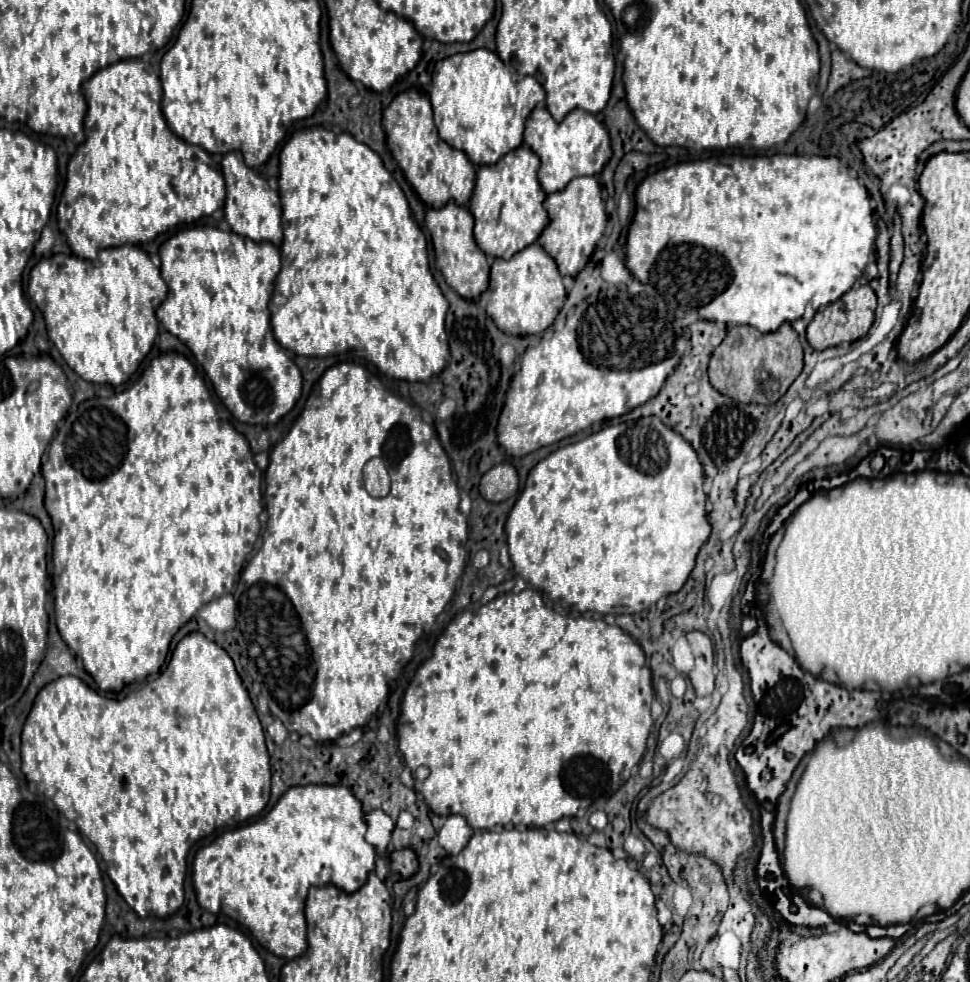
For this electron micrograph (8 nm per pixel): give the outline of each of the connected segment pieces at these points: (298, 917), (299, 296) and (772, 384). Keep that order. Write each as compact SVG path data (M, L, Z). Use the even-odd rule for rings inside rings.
M303 785L303 787L291 787L287 789L281 799L275 803L275 807L265 815L265 817L259 817L257 821L253 823L247 823L247 825L241 825L233 831L225 831L221 833L215 841L211 841L209 845L205 847L199 847L197 853L195 853L195 859L193 859L193 887L195 887L195 895L197 895L197 903L211 911L211 913L223 913L231 919L235 919L237 923L241 923L243 927L247 927L251 931L251 935L265 947L269 949L271 953L275 953L277 957L285 957L285 959L295 959L299 955L303 955L303 951L307 949L307 931L305 931L305 897L307 897L307 891L309 887L317 885L335 885L347 893L353 893L357 891L361 885L365 885L367 881L367 875L369 871L375 869L375 847L369 845L365 841L365 819L363 819L363 809L361 809L361 803L357 801L357 797L341 787L341 785Z
M325 127L295 131L279 153L279 197L283 205L281 223L285 231L283 231L283 243L281 243L281 271L275 279L273 297L269 302L271 329L273 329L275 339L285 349L291 349L297 355L307 355L307 357L325 357L325 355L355 351L355 355L373 361L385 375L393 379L427 381L435 373L443 371L449 363L449 347L447 347L447 333L445 333L445 313L447 313L449 303L443 297L439 285L435 283L429 271L425 235L417 227L417 223L411 219L407 199L401 187L397 185L397 181L383 167L381 157L371 147L367 147L365 143L359 143L349 133L335 133Z
M783 323L783 327L779 327L779 331L771 331L771 335L763 335L761 331L755 331L755 327L733 325L729 327L727 337L711 353L709 381L721 395L735 401L775 405L797 379L801 369L803 349L791 323Z

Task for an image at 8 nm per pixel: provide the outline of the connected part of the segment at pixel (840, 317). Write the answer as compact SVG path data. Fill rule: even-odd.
M861 285L859 289L847 291L841 299L837 299L835 303L829 303L823 311L819 309L815 313L813 321L807 325L809 345L815 347L817 351L823 351L823 349L837 347L841 343L853 343L853 341L865 337L875 319L875 305L877 305L877 299L875 299L875 293L871 287Z

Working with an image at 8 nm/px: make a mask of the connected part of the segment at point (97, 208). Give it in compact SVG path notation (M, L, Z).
M123 59L123 61L117 61L113 65L107 65L103 69L99 69L95 75L91 75L83 87L81 87L85 99L87 99L87 115L85 115L85 143L81 143L75 151L75 155L71 157L69 165L67 165L67 183L65 183L65 189L61 193L61 199L59 199L59 205L57 205L57 223L59 223L59 229L65 233L67 237L67 243L69 247L73 249L73 253L81 259L91 259L95 261L97 259L97 253L101 249L107 249L107 247L119 247L119 245L125 245L125 243L147 243L151 239L155 239L159 233L171 229L171 227L177 227L181 223L193 223L197 221L199 217L203 215L211 215L213 211L221 209L223 207L223 201L225 201L225 181L223 181L223 173L221 173L221 167L219 163L215 163L215 159L203 151L201 147L195 147L183 139L179 139L169 127L167 127L167 121L161 113L161 81L159 77L155 75L155 71L151 69L151 65L143 59Z

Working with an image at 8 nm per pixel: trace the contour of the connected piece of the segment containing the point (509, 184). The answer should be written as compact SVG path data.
M527 145L509 151L493 165L481 165L477 169L469 211L475 219L475 241L487 257L511 259L517 251L535 243L549 223L543 209L545 191L537 181L537 171L539 157Z

